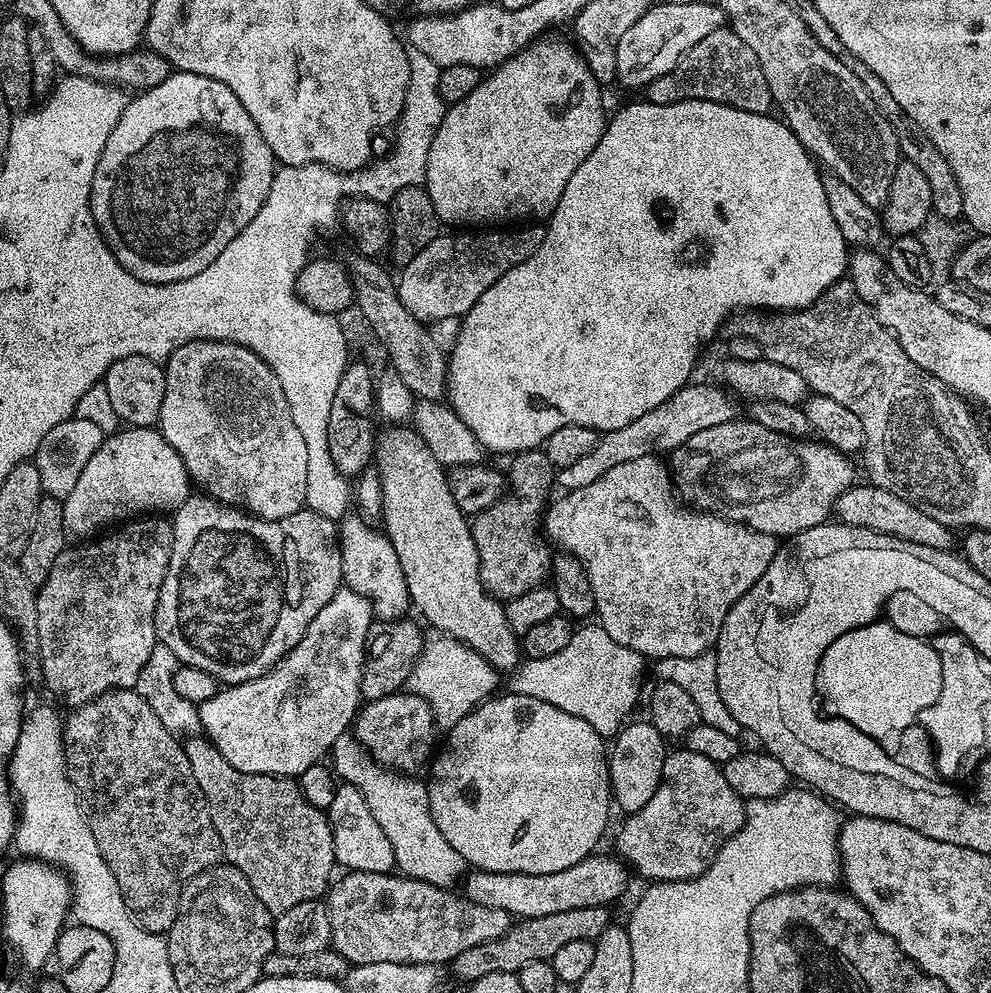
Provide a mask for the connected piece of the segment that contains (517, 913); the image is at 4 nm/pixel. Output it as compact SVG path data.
M593 854L566 870L554 874L514 874L513 872L481 872L472 870L463 877L464 899L478 906L494 906L506 910L514 918L542 918L542 914L559 914L561 910L582 910L585 906L608 908L628 888L629 869L623 860Z

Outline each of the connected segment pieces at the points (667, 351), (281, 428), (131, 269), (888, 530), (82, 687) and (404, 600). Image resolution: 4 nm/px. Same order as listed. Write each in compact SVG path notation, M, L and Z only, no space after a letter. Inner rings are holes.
M687 100L686 102L674 102L673 104L628 104L625 108L620 108L616 113L611 113L610 119L604 125L602 138L598 138L598 146L590 150L590 158L574 170L570 182L566 182L566 190L562 190L562 198L558 206L553 210L551 216L546 221L546 231L542 238L542 246L534 250L526 262L514 266L514 270L506 270L474 306L461 319L458 342L454 342L452 351L447 353L448 358L448 382L446 385L446 400L453 412L474 430L474 438L489 453L508 452L507 454L519 454L539 449L554 434L554 430L562 430L562 426L586 426L594 429L597 434L603 434L610 430L622 430L622 426L627 426L629 422L634 422L634 418L642 418L642 414L647 414L654 410L654 406L662 406L666 398L670 398L678 389L684 387L693 379L692 371L696 368L696 359L700 356L700 344L704 344L713 335L719 333L721 324L737 312L745 310L771 310L773 312L796 312L799 308L809 308L809 306L822 295L830 286L834 286L839 280L845 279L848 271L848 261L850 259L850 245L842 238L842 230L838 230L838 222L834 222L834 213L830 210L830 202L826 202L826 190L824 189L825 177L820 176L821 169L817 161L802 146L802 142L791 132L783 119L769 114L750 114L746 110L738 110L734 106L726 106L718 102L709 100Z
M195 340L194 342L184 342L182 346L174 348L173 353L167 358L163 365L164 377L166 378L166 394L162 394L162 410L160 411L160 423L158 430L178 450L182 462L188 471L188 479L197 489L203 490L213 500L219 500L222 504L231 504L234 508L247 509L251 515L257 516L260 520L281 520L290 518L290 514L301 511L306 505L306 442L302 439L302 434L298 430L296 420L290 414L288 396L282 390L282 382L250 350L246 350L240 344L227 344L221 340Z
M173 71L158 86L143 89L139 94L129 99L124 108L122 118L110 130L110 138L106 138L106 146L102 146L102 154L98 158L98 166L94 170L94 182L90 190L90 207L94 214L94 222L102 234L102 238L108 244L108 249L118 258L118 262L134 278L138 278L147 284L169 284L170 282L182 282L188 278L194 278L194 274L206 270L230 242L246 226L250 226L250 218L262 210L262 202L266 202L266 194L270 194L270 182L274 182L274 174L278 167L278 161L273 156L270 146L266 146L266 138L262 138L262 130L254 126L254 118L246 114L246 106L238 102L234 90L214 78L206 78L202 74L193 72Z
M871 482L863 483L857 483L855 486L847 488L838 498L834 516L839 523L869 528L878 534L898 538L902 542L914 542L918 546L930 546L934 550L943 552L947 552L953 547L953 529L930 518L925 512L918 510L918 506L898 498L898 494L890 494L890 490L882 490Z
M136 518L123 526L117 527L113 532L116 532L113 536L101 535L91 542L81 543L84 544L81 548L65 546L58 554L58 558L54 558L54 566L50 566L50 574L46 578L46 582L39 585L36 593L38 642L40 643L38 659L40 659L40 668L44 671L44 684L62 703L68 704L69 709L81 708L86 702L90 702L102 693L110 692L114 688L135 689L138 674L142 670L150 650L154 650L154 646L158 642L156 639L156 607L158 606L158 594L162 590L162 582L166 578L166 570L170 566L172 521L168 518Z
M349 514L339 521L338 535L340 538L340 553L342 554L343 583L362 594L372 604L372 611L379 619L398 620L407 617L410 612L408 587L406 578L402 574L402 562L398 562L398 554L387 536L379 527L371 528L369 521L359 514Z

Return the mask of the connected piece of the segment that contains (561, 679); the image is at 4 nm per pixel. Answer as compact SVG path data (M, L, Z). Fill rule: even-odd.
M588 623L592 624L573 631L570 642L566 642L558 654L525 659L515 673L514 691L550 702L550 706L558 706L558 710L566 710L566 714L574 714L574 718L582 718L582 722L594 726L600 736L615 738L631 717L628 715L640 696L646 660L634 650L614 642L599 623Z

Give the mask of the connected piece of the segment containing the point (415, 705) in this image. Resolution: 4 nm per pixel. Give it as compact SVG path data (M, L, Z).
M401 690L386 698L369 700L356 713L354 735L377 764L401 774L419 773L419 768L434 756L432 743L436 740L438 725L432 706L412 692Z

